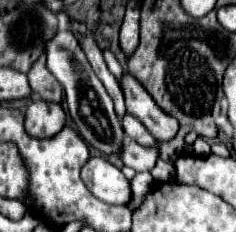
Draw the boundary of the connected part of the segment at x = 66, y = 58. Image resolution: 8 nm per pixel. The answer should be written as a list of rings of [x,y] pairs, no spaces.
[[[60,28],[58,34],[46,44],[46,56],[48,56],[48,70],[58,78],[58,82],[64,86],[66,102],[70,116],[80,132],[80,136],[94,146],[96,150],[104,154],[120,154],[126,142],[126,134],[122,130],[122,124],[118,122],[118,116],[114,112],[114,102],[104,90],[104,84],[96,78],[92,66],[84,58],[84,52],[76,40],[76,36],[68,28]]]

